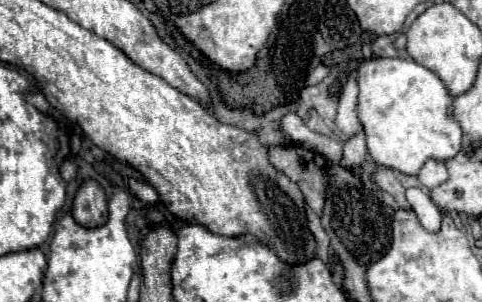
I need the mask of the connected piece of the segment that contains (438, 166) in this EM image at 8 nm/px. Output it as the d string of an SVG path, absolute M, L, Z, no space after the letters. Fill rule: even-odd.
M429 159L429 161L421 167L421 171L419 171L417 177L419 177L419 181L421 181L423 187L431 189L431 187L437 187L439 183L447 181L447 169L445 169L445 165L443 165L441 161Z

